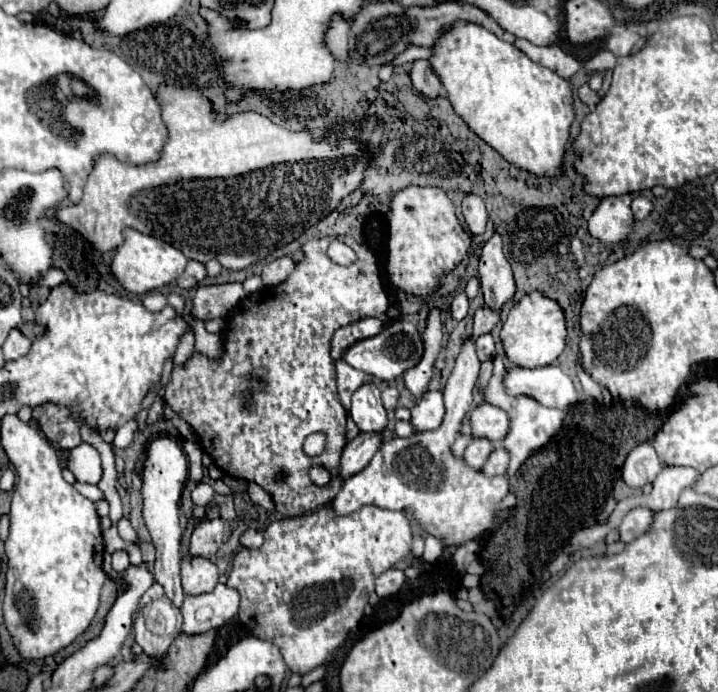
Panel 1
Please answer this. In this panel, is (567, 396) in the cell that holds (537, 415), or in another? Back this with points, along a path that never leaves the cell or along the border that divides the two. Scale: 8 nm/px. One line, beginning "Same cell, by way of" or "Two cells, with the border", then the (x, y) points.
Two cells, with the border (509, 365), (508, 371), (505, 371), (504, 376), (504, 388), (509, 395), (529, 396), (545, 407), (552, 407), (566, 412)

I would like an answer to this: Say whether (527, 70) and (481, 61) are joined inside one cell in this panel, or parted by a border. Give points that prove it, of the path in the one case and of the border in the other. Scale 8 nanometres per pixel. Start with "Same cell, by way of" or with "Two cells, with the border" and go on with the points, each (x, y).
Same cell, by way of (526, 74), (496, 68)

